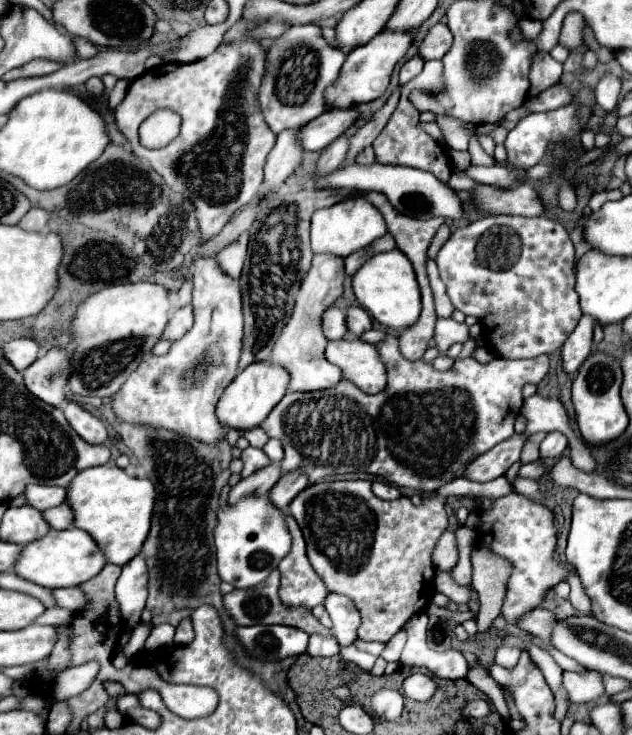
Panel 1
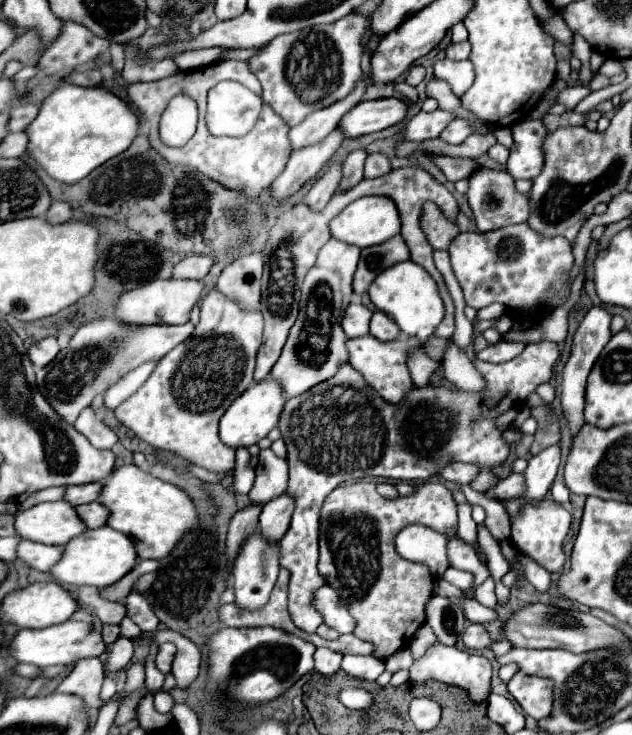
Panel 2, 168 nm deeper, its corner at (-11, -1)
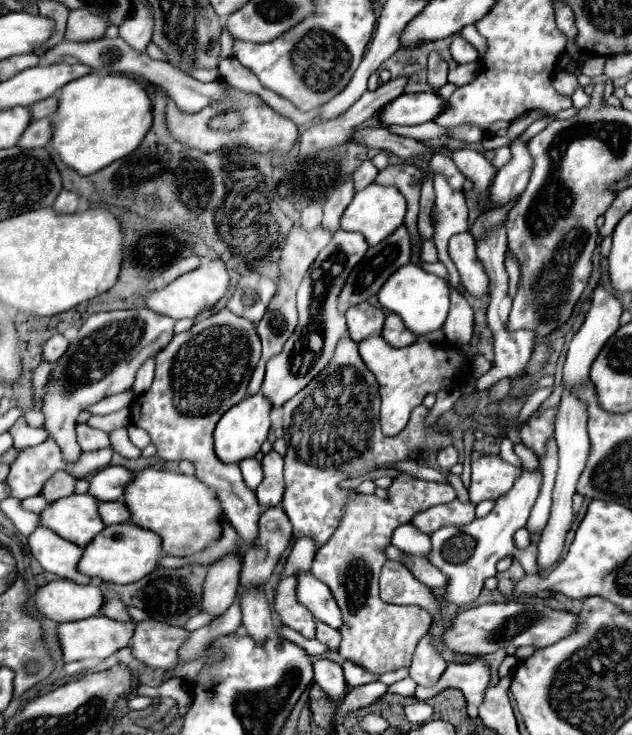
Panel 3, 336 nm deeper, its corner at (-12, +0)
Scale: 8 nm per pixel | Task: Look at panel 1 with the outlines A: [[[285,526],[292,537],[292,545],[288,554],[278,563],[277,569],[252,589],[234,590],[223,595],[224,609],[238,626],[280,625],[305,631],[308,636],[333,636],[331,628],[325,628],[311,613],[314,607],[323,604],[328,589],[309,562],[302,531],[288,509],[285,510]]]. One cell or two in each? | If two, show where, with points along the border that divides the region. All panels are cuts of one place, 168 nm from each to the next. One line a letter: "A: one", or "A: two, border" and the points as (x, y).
A: two, border (277, 568), (279, 572), (279, 599), (288, 607), (303, 606), (310, 610)

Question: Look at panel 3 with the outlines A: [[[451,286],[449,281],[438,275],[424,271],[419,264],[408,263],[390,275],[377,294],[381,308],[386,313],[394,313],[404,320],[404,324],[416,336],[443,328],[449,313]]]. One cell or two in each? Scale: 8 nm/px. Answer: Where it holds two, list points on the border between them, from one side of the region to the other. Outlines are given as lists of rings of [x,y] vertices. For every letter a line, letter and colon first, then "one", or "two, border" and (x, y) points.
A: one

